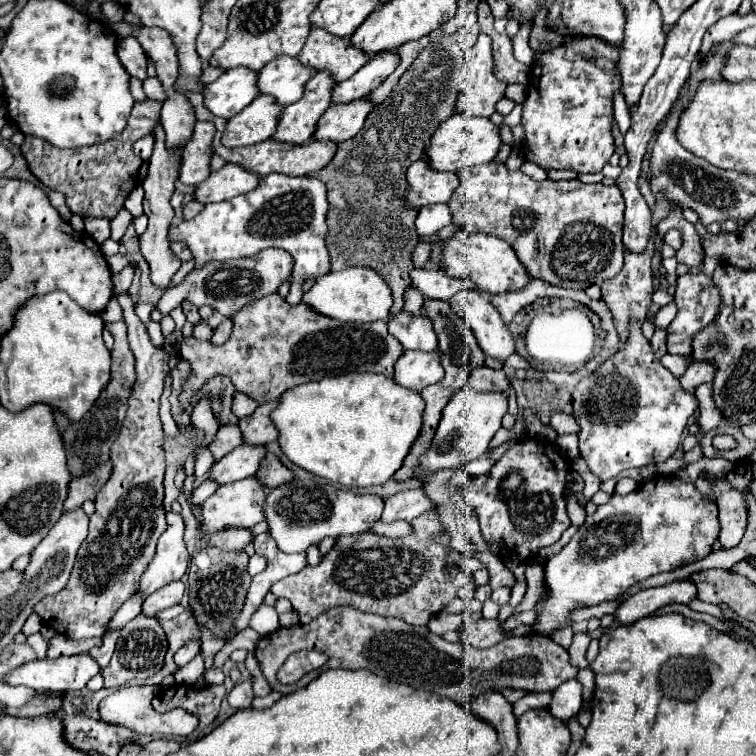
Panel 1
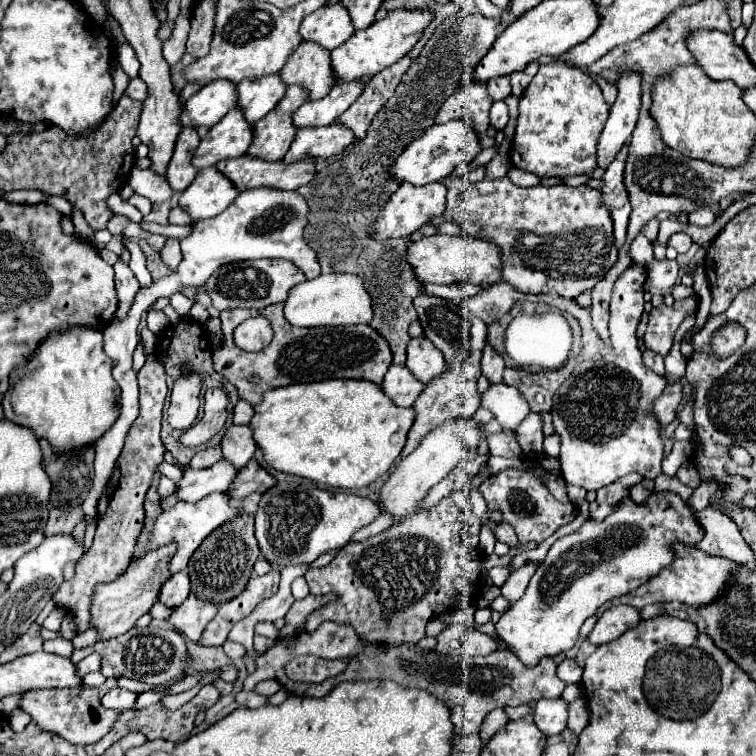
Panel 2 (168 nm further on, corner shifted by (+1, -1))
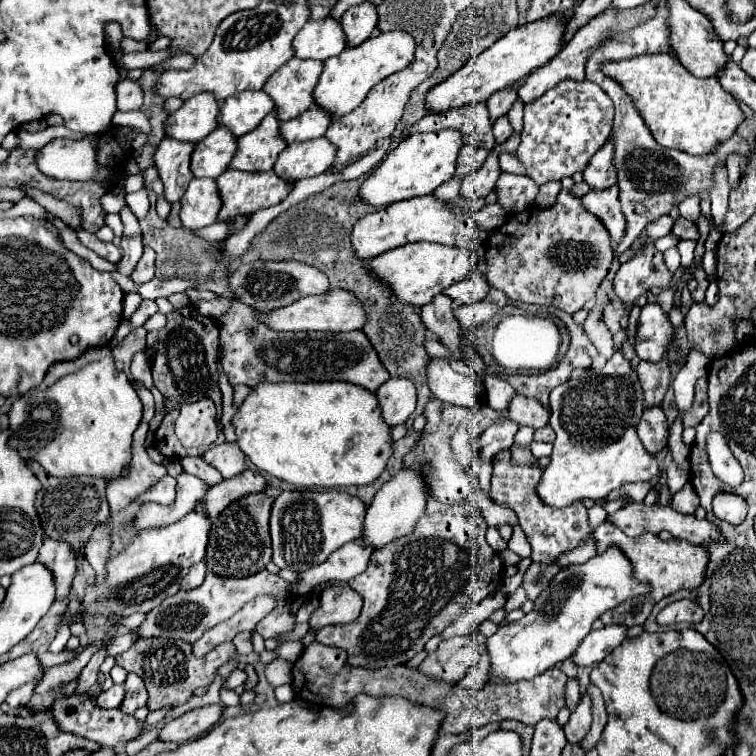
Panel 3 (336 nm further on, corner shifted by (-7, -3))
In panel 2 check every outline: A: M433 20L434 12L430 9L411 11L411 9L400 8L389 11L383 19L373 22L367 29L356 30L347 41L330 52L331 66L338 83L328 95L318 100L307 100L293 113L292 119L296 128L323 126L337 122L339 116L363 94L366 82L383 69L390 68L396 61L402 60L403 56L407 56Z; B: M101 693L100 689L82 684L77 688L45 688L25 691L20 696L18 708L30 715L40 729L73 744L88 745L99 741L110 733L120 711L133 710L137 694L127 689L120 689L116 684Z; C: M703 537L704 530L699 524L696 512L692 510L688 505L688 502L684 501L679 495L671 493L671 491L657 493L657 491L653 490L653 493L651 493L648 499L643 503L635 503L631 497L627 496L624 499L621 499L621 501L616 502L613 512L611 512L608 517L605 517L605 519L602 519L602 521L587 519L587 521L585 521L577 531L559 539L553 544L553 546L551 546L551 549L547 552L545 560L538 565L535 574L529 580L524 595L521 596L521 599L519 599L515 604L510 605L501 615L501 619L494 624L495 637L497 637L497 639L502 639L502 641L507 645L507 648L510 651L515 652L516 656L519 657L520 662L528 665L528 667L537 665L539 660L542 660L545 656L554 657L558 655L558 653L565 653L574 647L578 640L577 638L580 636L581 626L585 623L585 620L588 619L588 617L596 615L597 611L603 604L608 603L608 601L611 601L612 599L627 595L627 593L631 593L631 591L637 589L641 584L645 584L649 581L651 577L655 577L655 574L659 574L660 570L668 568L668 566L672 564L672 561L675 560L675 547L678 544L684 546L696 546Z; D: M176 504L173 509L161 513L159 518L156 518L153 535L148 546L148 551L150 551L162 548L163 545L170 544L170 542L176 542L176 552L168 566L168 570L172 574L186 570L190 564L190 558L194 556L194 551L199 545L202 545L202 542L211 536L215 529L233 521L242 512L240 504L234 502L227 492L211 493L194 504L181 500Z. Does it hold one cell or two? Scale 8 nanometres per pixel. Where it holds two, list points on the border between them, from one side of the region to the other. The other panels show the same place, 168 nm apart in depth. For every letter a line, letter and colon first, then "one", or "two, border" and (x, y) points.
A: two, border (338, 80), (348, 81), (361, 78), (365, 82)
B: two, border (102, 693), (100, 695), (100, 702), (107, 708), (113, 708), (119, 712)
C: one
D: one

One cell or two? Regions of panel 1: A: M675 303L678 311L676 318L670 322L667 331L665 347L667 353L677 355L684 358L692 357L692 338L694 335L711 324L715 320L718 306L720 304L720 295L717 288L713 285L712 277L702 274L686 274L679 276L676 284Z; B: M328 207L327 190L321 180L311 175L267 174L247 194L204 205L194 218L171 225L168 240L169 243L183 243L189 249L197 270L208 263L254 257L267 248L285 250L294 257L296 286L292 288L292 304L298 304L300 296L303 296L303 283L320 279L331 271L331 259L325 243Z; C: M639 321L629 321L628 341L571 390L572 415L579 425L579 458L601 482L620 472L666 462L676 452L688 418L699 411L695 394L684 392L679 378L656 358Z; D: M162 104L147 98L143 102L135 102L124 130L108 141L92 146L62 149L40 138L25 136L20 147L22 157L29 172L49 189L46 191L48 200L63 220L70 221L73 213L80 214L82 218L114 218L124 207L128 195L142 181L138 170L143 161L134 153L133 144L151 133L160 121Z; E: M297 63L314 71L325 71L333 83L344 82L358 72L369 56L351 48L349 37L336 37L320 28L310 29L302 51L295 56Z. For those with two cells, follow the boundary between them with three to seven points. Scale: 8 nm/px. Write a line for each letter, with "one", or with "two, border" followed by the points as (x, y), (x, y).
A: one
B: one
C: one
D: two, border (49, 189), (57, 189), (63, 195), (65, 204), (73, 212)
E: one

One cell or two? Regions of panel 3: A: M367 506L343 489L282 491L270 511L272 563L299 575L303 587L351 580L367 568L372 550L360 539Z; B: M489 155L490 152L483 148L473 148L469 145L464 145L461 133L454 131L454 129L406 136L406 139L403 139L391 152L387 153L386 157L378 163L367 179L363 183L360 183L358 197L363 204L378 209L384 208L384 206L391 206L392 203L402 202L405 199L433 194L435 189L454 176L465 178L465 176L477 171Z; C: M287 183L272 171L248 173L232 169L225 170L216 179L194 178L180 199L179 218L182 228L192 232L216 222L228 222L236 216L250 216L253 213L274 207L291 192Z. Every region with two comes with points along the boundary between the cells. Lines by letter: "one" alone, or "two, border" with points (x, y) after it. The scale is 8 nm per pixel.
A: two, border (359, 538), (343, 544), (324, 561), (306, 568), (298, 574)
B: two, border (464, 146), (456, 154), (454, 175)
C: two, border (216, 179), (215, 184), (221, 204), (221, 208), (217, 213), (218, 221)

